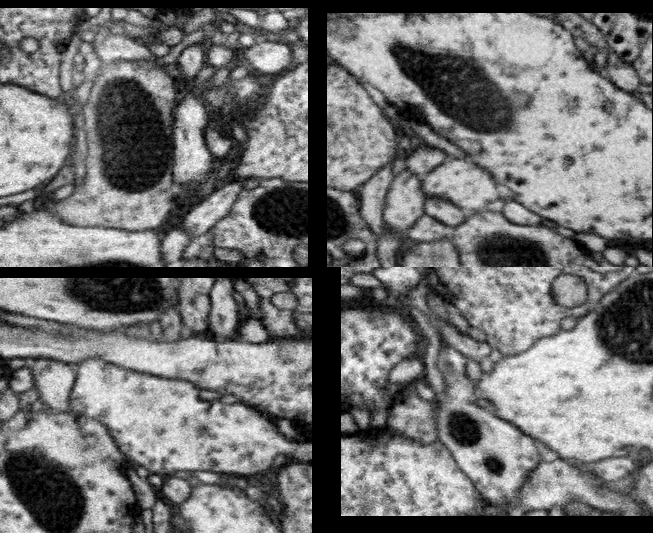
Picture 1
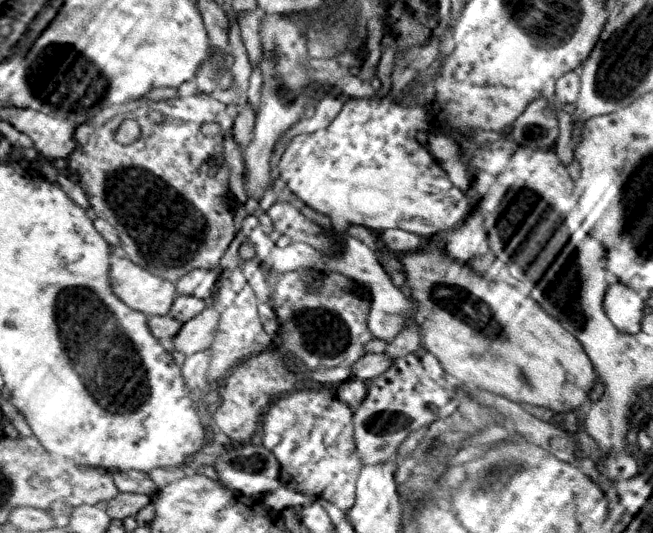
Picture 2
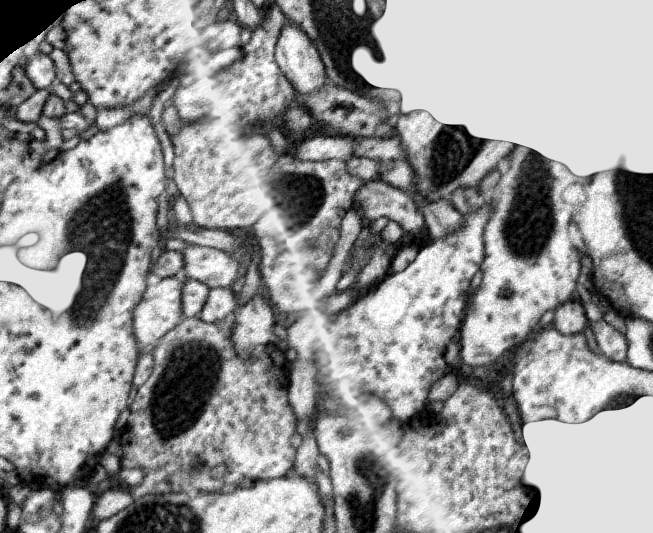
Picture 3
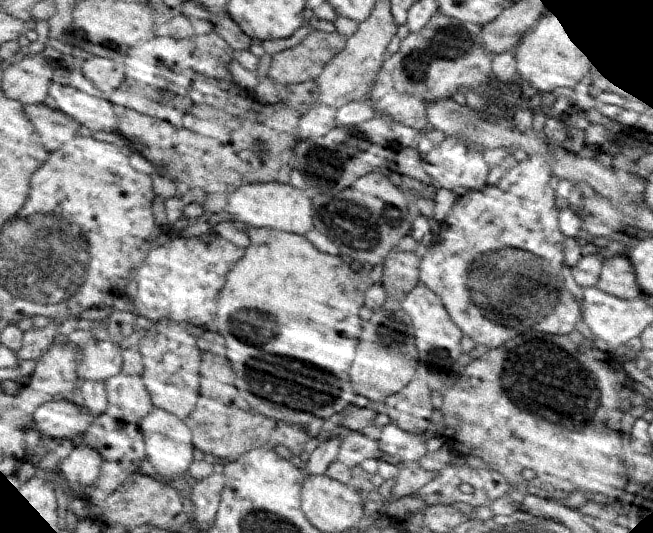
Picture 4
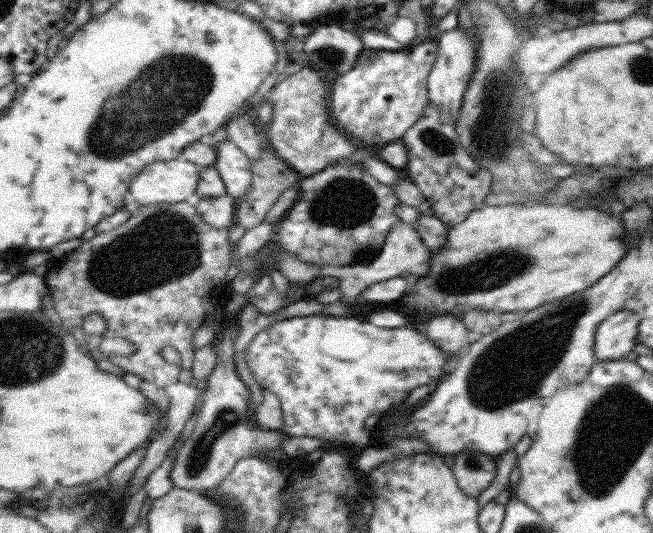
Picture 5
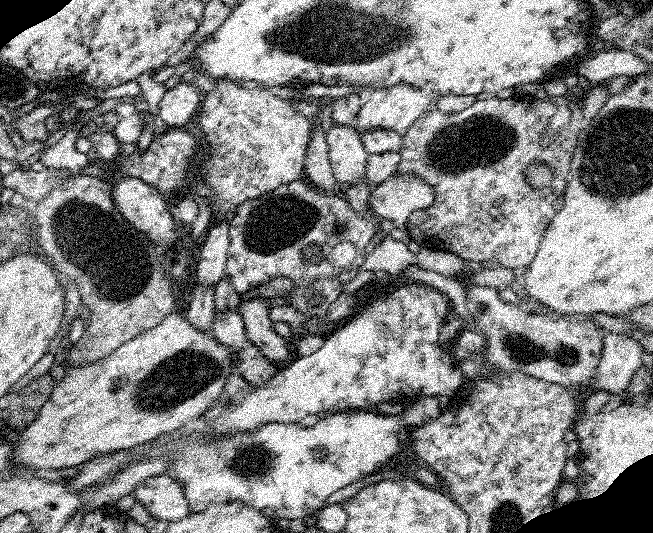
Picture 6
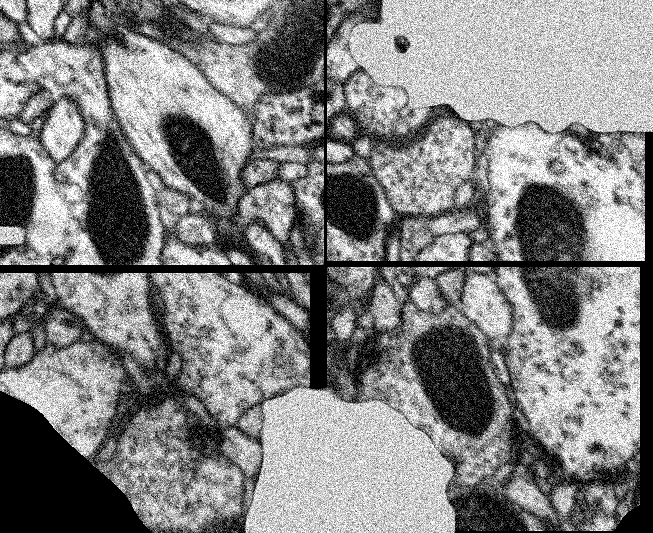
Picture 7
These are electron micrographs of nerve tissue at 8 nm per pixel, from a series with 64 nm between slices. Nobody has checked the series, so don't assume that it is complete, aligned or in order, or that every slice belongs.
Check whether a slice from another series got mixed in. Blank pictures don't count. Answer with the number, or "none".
4

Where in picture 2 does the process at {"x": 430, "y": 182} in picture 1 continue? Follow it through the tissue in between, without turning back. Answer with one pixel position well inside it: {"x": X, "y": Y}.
{"x": 148, "y": 292}

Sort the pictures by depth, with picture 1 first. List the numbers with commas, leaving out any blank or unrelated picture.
1, 6, 3, 7, 5, 2

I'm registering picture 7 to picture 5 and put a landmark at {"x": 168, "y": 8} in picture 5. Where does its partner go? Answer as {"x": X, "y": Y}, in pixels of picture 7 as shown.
{"x": 607, "y": 173}

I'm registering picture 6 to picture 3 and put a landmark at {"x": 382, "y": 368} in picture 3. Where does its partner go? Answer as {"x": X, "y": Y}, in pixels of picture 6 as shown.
{"x": 419, "y": 346}

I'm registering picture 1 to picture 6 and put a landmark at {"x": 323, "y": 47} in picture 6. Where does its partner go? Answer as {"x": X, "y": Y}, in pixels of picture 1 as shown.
{"x": 444, "y": 95}

